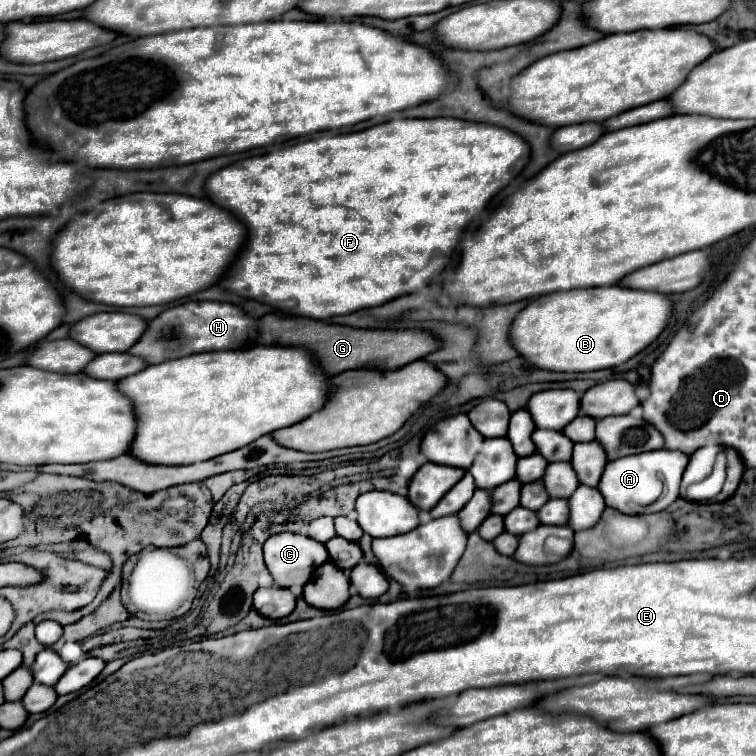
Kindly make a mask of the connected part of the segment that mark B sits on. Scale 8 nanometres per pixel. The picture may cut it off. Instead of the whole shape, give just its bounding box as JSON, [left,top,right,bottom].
[512,285,674,371]

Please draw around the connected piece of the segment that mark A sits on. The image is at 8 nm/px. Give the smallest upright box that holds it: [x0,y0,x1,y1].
[600,449,688,515]

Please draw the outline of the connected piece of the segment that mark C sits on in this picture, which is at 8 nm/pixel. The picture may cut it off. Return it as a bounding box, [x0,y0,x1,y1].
[264,533,328,587]

